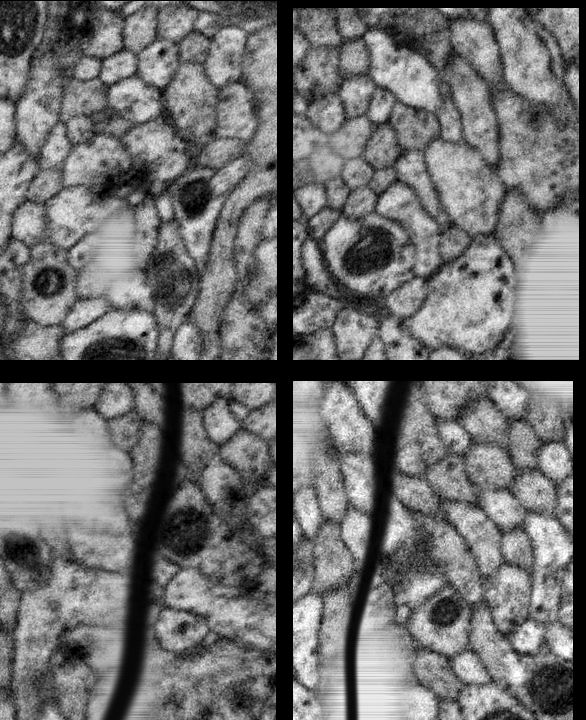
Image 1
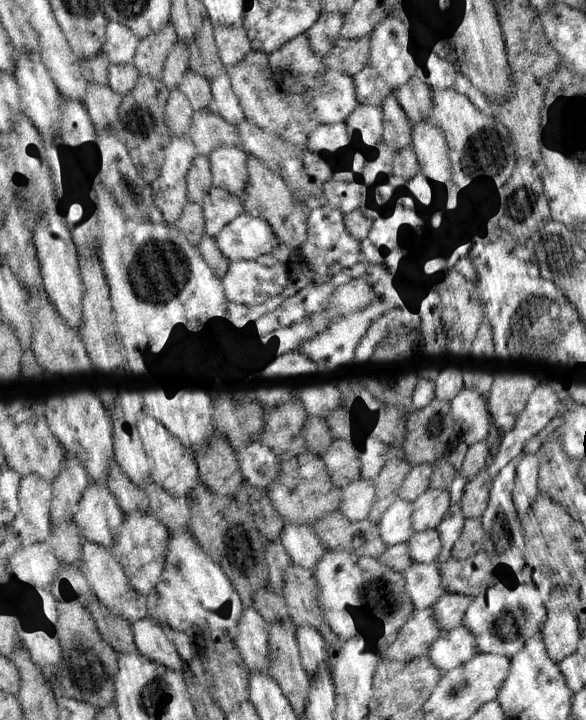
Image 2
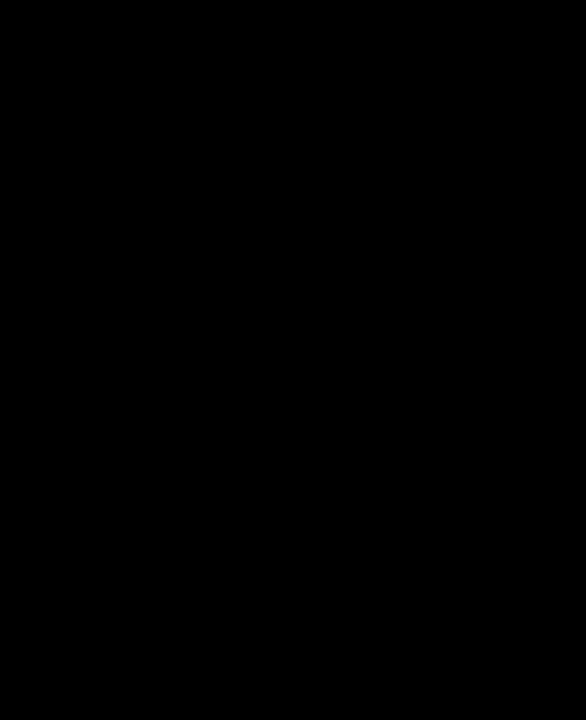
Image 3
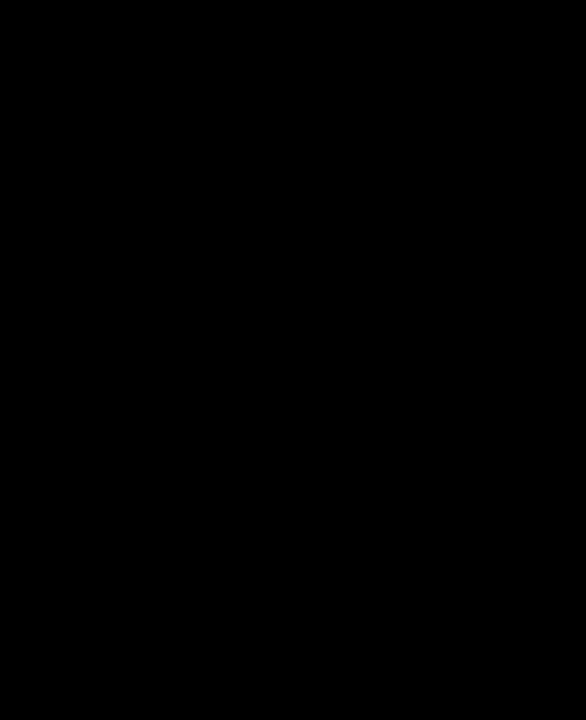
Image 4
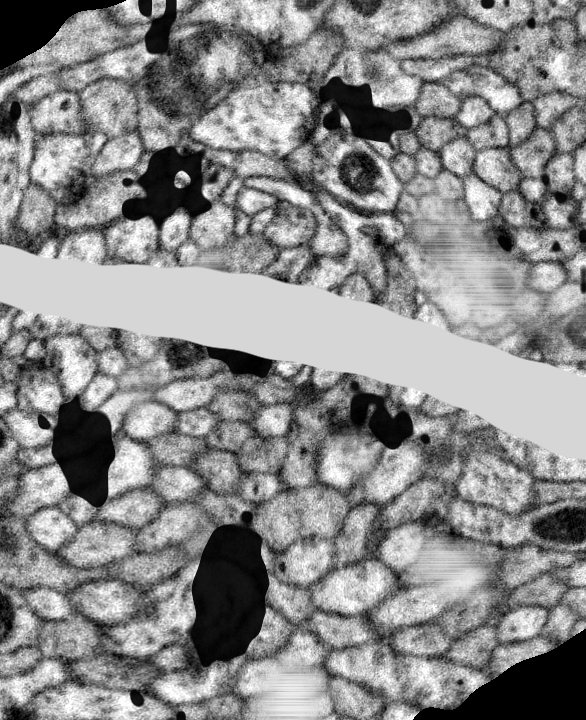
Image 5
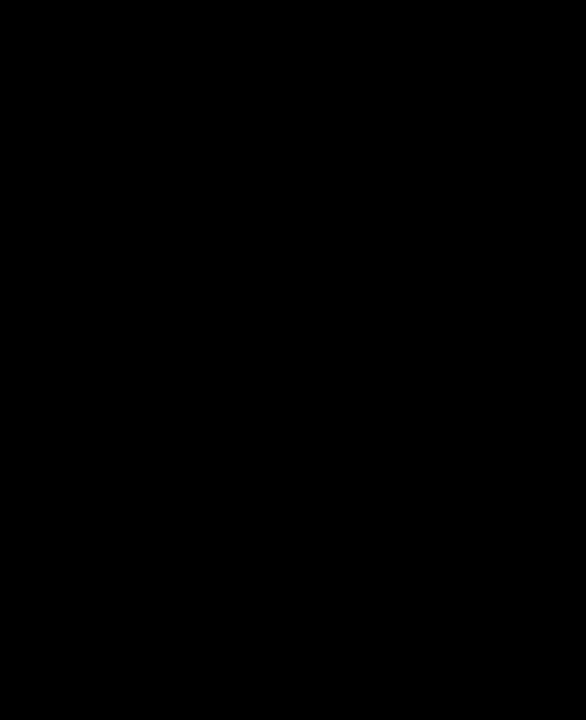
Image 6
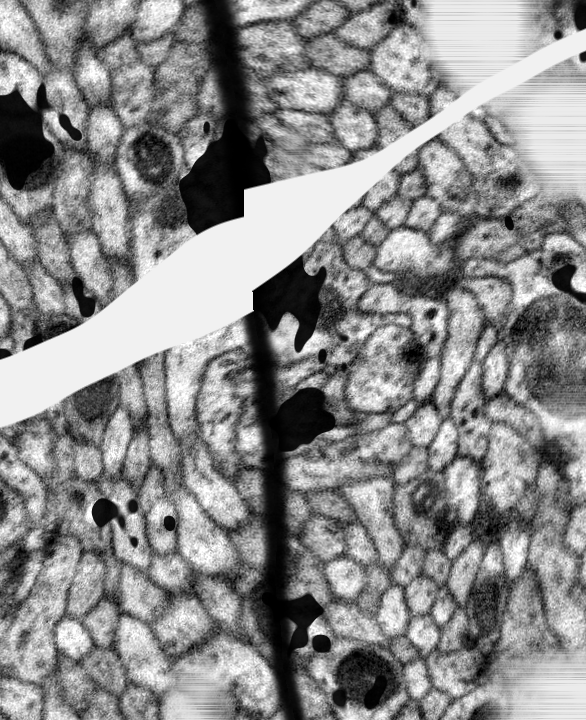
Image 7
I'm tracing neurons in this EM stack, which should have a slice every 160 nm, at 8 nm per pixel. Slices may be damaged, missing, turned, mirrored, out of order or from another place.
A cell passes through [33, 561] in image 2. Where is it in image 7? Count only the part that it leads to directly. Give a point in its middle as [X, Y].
[73, 640]

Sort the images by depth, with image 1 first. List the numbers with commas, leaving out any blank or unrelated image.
1, 5, 2, 7

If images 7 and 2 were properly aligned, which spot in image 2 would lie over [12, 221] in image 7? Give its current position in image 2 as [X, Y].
[1, 255]

